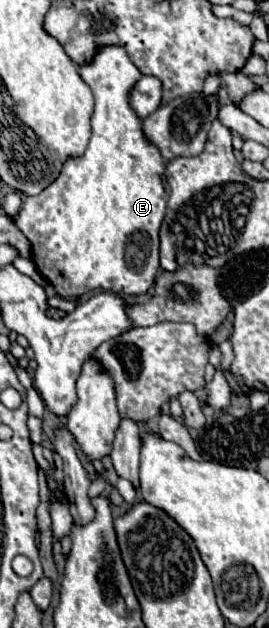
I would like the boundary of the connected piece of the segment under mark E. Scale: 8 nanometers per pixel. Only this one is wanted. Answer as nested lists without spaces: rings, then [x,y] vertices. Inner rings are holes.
[[[112,45],[112,47],[102,47],[94,61],[88,63],[88,65],[82,65],[80,67],[80,77],[88,83],[88,87],[92,89],[94,93],[94,99],[96,99],[96,107],[94,107],[94,115],[92,115],[92,139],[88,143],[88,149],[84,153],[84,157],[78,157],[78,159],[68,159],[64,163],[64,169],[60,173],[60,177],[50,185],[46,187],[40,195],[36,197],[24,197],[24,203],[22,203],[22,209],[20,213],[16,215],[16,227],[26,235],[26,239],[30,241],[32,245],[32,261],[38,269],[38,273],[56,289],[56,293],[66,299],[66,297],[80,297],[84,293],[90,293],[94,289],[102,289],[102,291],[108,291],[108,293],[118,293],[118,295],[128,295],[128,297],[134,297],[134,295],[144,295],[156,281],[158,277],[158,271],[160,271],[160,263],[158,263],[158,229],[160,229],[160,223],[164,219],[164,213],[166,213],[166,183],[164,183],[164,167],[166,167],[166,161],[162,159],[160,151],[144,137],[142,133],[142,121],[136,117],[136,113],[132,111],[130,107],[130,89],[136,85],[136,81],[142,77],[142,73],[136,69],[136,65],[128,59],[126,51],[118,45]]]

